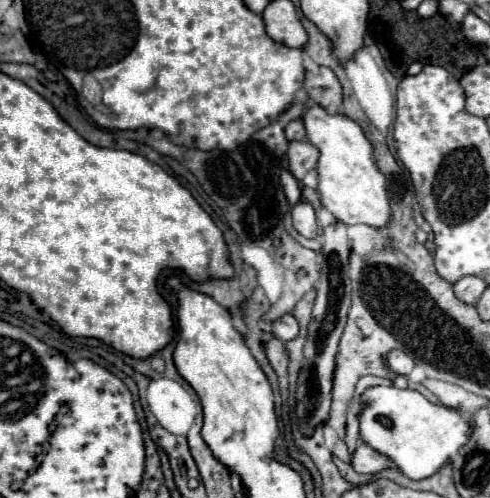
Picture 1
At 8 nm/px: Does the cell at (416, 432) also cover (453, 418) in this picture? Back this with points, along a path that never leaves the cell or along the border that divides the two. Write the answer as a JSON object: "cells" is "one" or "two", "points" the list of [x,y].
{"cells":"one","points":[[434,425]]}

